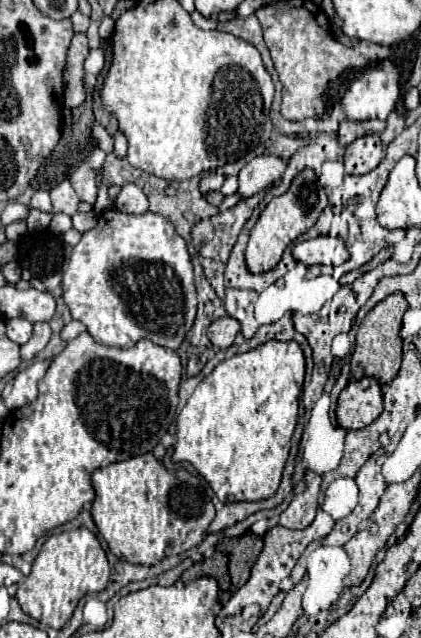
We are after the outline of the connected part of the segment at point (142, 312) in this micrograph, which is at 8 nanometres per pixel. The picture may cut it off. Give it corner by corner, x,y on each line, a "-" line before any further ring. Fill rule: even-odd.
117,208
103,210
95,228
83,232
79,244
73,248
63,276
63,300
71,316
83,322
99,344
129,348
137,340
149,338
153,344
177,350
191,330
197,310
195,276
185,240
175,232
173,224
159,214
145,212
135,216
119,212

